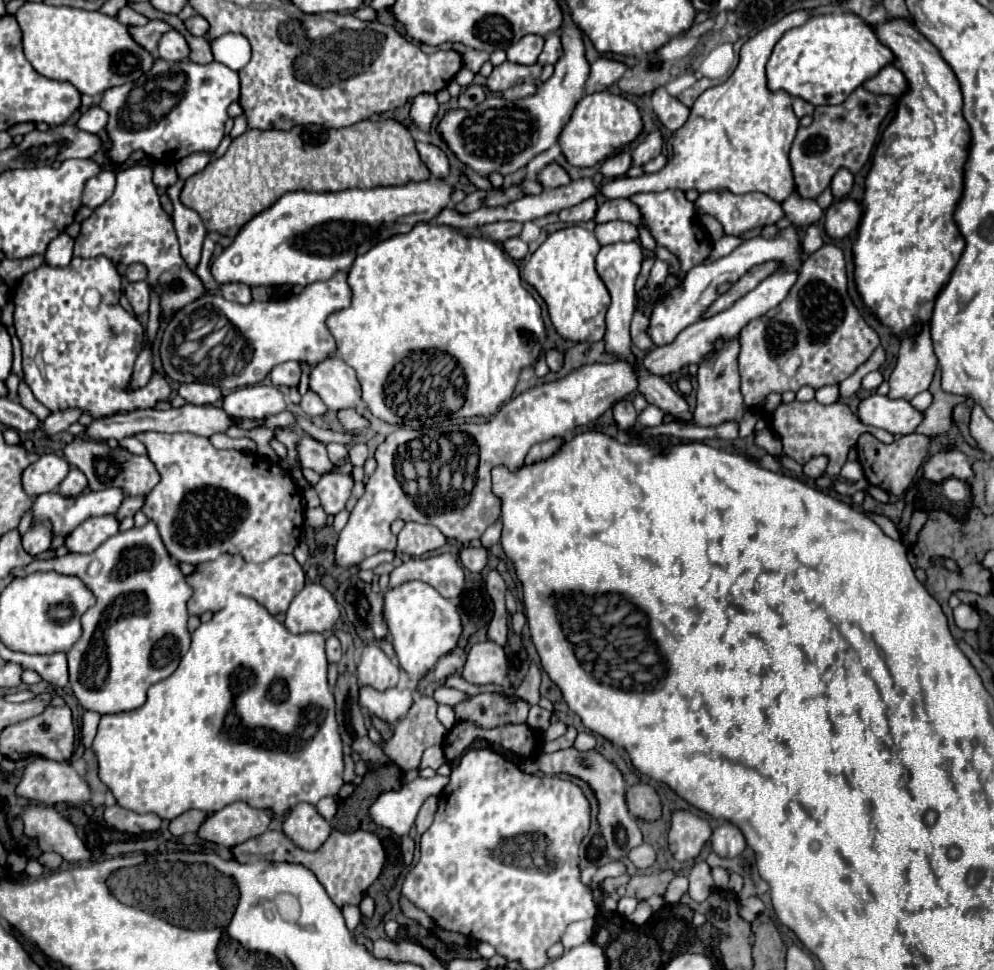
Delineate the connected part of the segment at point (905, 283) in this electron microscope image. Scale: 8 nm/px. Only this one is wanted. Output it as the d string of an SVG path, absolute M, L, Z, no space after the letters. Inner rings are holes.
M889 20L873 28L881 44L895 54L897 62L893 66L907 76L909 90L897 102L897 114L877 144L873 166L865 180L863 214L853 244L853 262L855 284L863 304L893 336L899 336L915 334L929 322L933 312L931 302L937 298L963 254L965 240L957 230L953 212L963 196L963 166L969 156L971 132L961 112L963 98L959 82L939 50L907 20Z

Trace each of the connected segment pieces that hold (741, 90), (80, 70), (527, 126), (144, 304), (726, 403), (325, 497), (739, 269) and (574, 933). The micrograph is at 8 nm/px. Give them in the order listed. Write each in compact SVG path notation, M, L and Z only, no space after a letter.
M795 10L785 14L781 20L771 24L769 28L763 28L757 32L757 36L749 38L741 46L741 60L733 74L719 86L713 86L705 90L693 104L689 120L675 130L675 134L669 140L669 162L663 170L655 174L643 174L639 178L629 178L621 176L615 180L609 180L601 192L605 198L629 198L637 192L663 192L669 188L697 188L699 192L709 192L709 190L725 190L729 188L733 194L745 194L745 192L763 192L769 198L783 202L791 192L793 192L793 172L789 164L789 148L791 142L797 134L799 120L791 108L791 96L785 90L769 90L767 88L767 76L765 76L765 64L767 58L777 44L777 40L791 28L805 24L811 18L813 10Z
M25 2L15 18L23 30L25 56L33 68L47 78L71 82L81 94L99 96L113 86L139 80L153 68L153 54L129 36L127 26L101 12Z
M561 34L563 56L555 64L553 76L529 98L505 100L501 96L487 96L473 110L449 110L439 124L439 132L447 140L455 156L471 166L477 174L491 172L511 174L527 166L531 158L557 144L561 130L569 122L575 104L583 98L585 80L589 76L589 62L585 60L583 40Z
M131 282L125 288L125 296L135 314L147 314L149 310L149 286L147 282Z
M733 336L731 340L717 340L715 348L699 362L697 370L697 406L693 410L693 416L689 420L679 420L675 416L663 418L665 424L677 422L677 424L691 424L691 426L717 426L721 422L739 420L745 412L743 396L739 392L739 372L737 372L737 356L739 356L739 336Z
M345 472L321 474L319 482L315 484L315 492L321 500L321 508L333 516L345 510L351 490L353 490L353 478L351 474L345 474Z
M793 226L781 230L775 238L751 238L741 242L731 254L709 262L709 264L699 264L695 268L691 268L683 280L683 288L673 288L667 296L659 298L657 304L651 310L651 324L649 324L649 336L653 340L655 346L665 346L671 344L677 334L681 330L685 330L687 326L691 326L693 322L699 320L699 316L705 312L705 308L717 298L717 286L723 282L735 282L739 280L745 272L749 272L749 268L753 266L761 266L769 260L775 258L775 262L779 264L779 270L787 270L787 272L797 272L801 268L801 254L803 254L803 246L801 246L801 238L797 234L797 230Z
M589 918L589 920L569 924L569 928L565 930L561 942L563 942L565 950L569 950L569 948L575 948L583 942L589 942L593 938L593 934L595 934L595 920Z

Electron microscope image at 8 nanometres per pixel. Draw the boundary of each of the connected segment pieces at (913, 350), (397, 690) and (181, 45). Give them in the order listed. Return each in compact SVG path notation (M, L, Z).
M929 326L917 336L905 336L899 348L895 370L889 376L887 398L911 400L919 392L927 390L937 370L937 356L933 352Z
M403 675L396 687L389 688L385 692L377 692L375 688L361 686L359 702L363 708L369 708L369 712L375 714L377 718L389 724L397 724L401 716L411 708L415 689L416 683L409 680L407 675Z
M177 30L167 32L161 42L159 42L159 58L169 60L169 62L179 62L179 60L187 60L189 58L189 44L185 40L185 36Z

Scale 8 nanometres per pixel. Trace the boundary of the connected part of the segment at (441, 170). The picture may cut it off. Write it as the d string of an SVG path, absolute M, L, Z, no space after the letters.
M415 142L415 146L417 146L421 160L427 164L427 168L431 170L433 176L439 176L439 178L449 176L449 160L441 148L427 144L427 142Z

